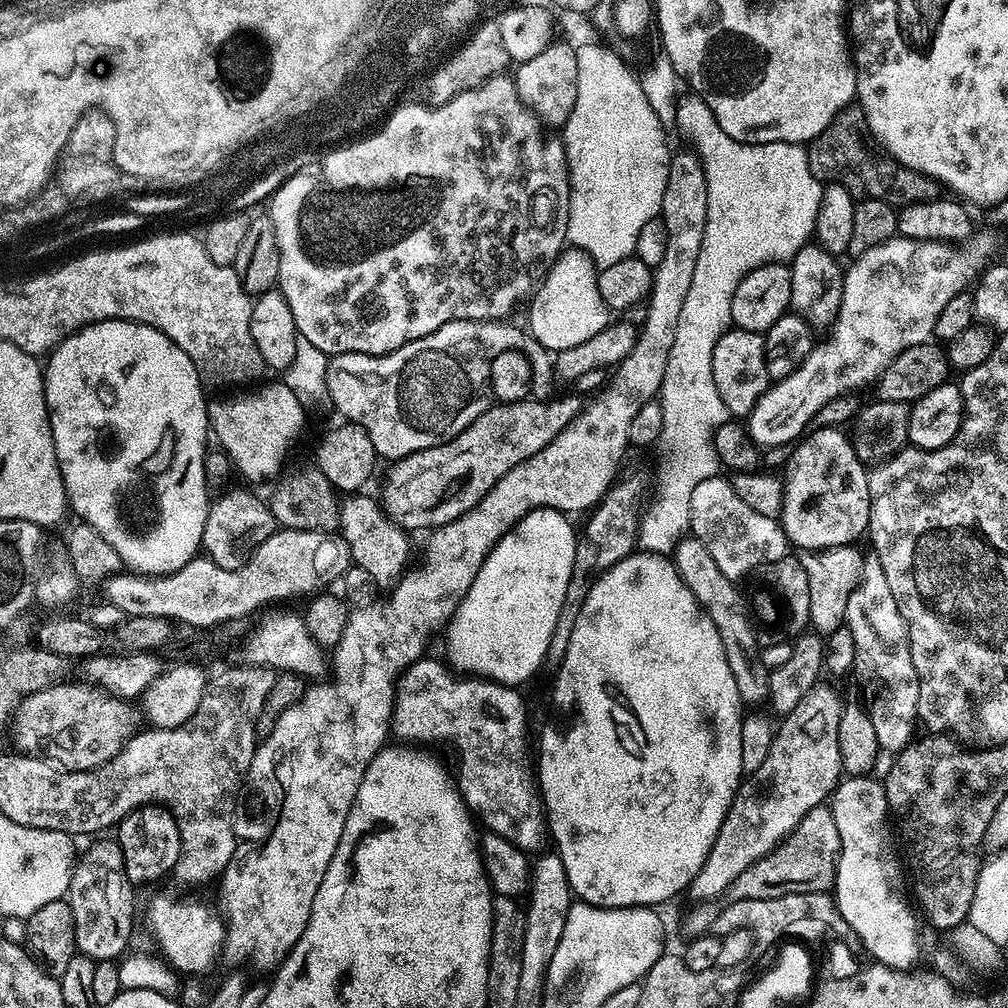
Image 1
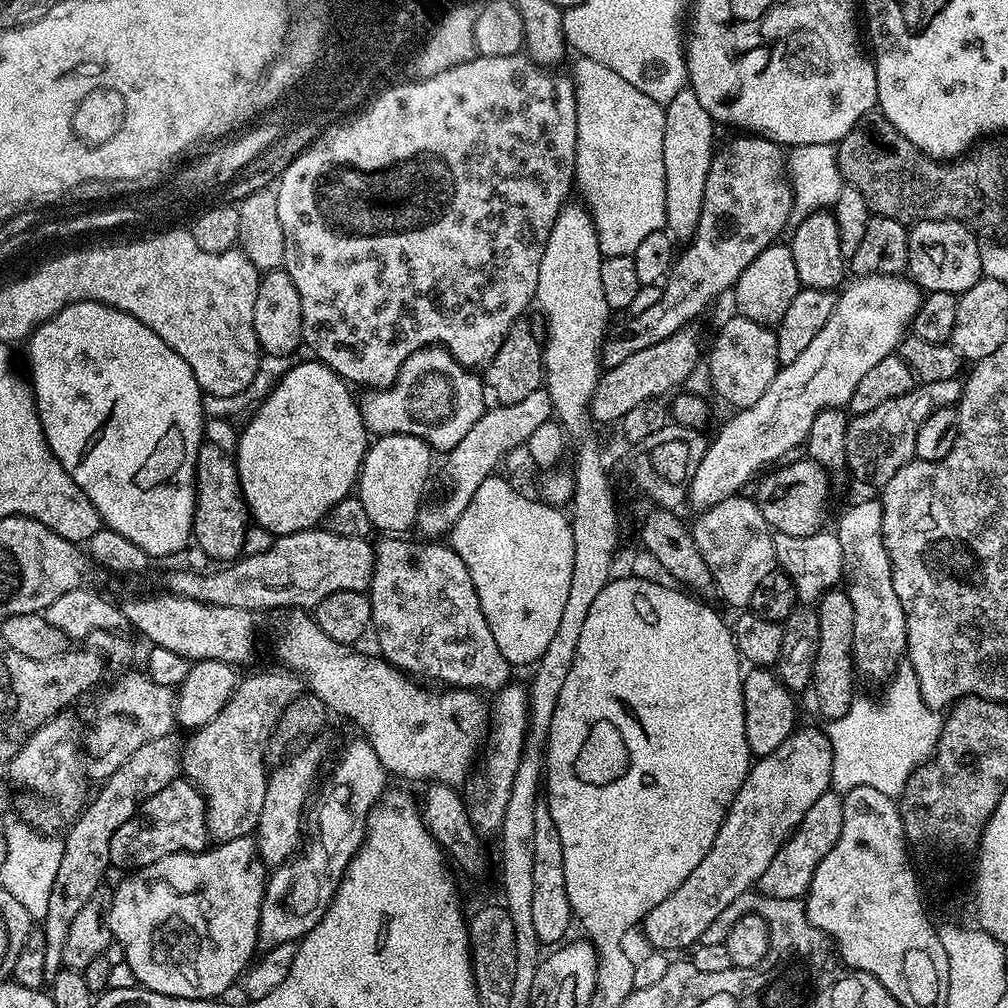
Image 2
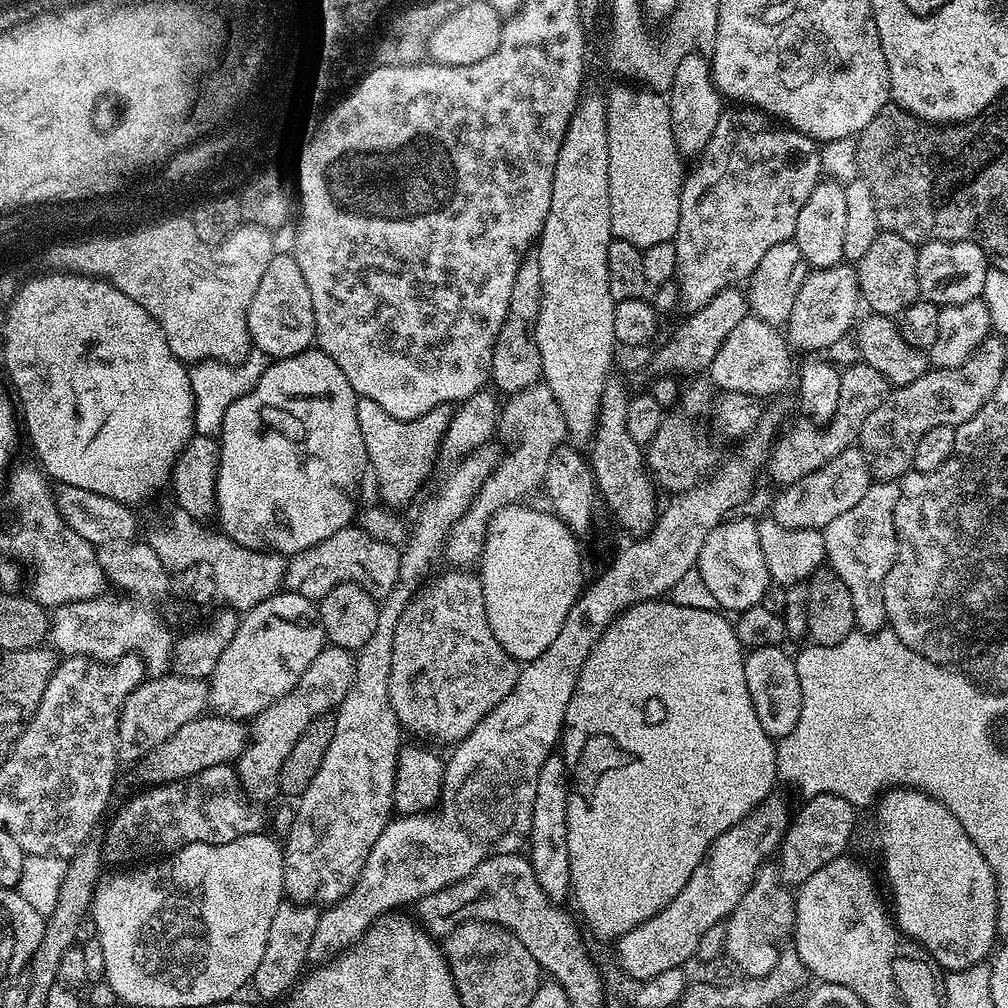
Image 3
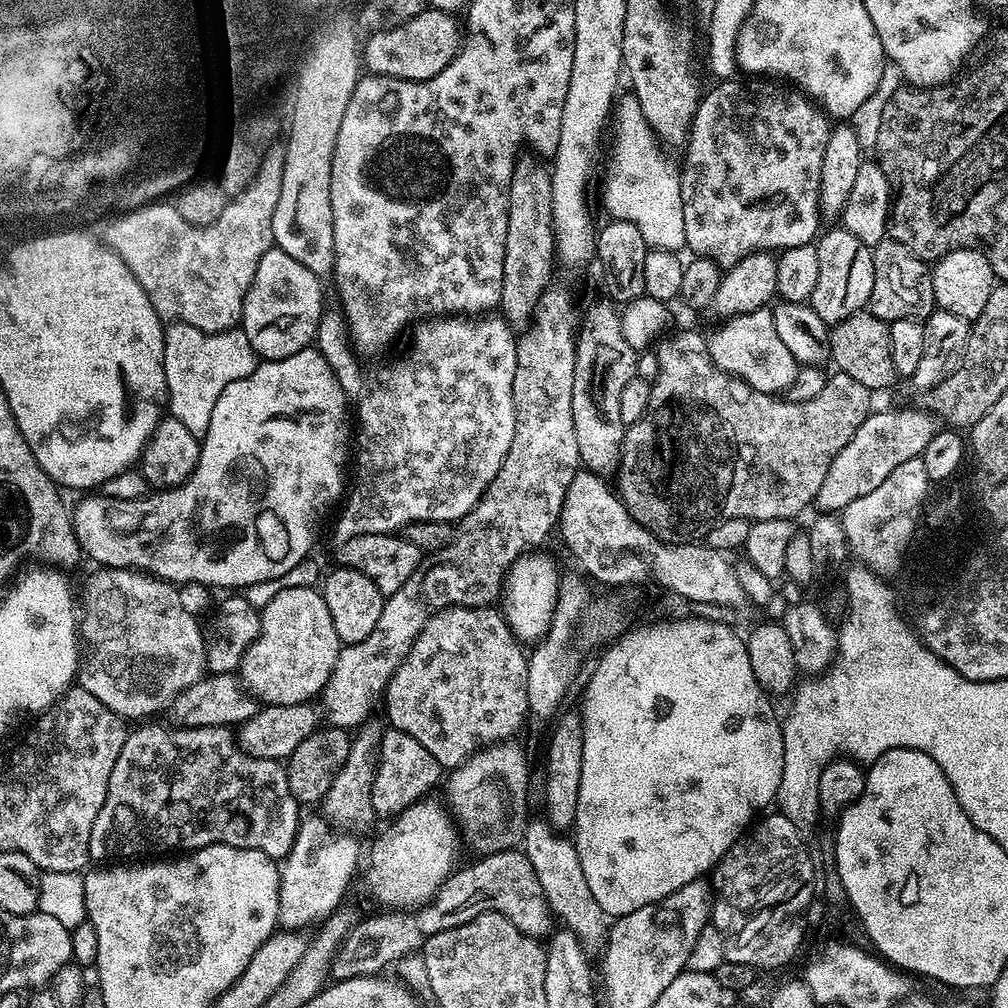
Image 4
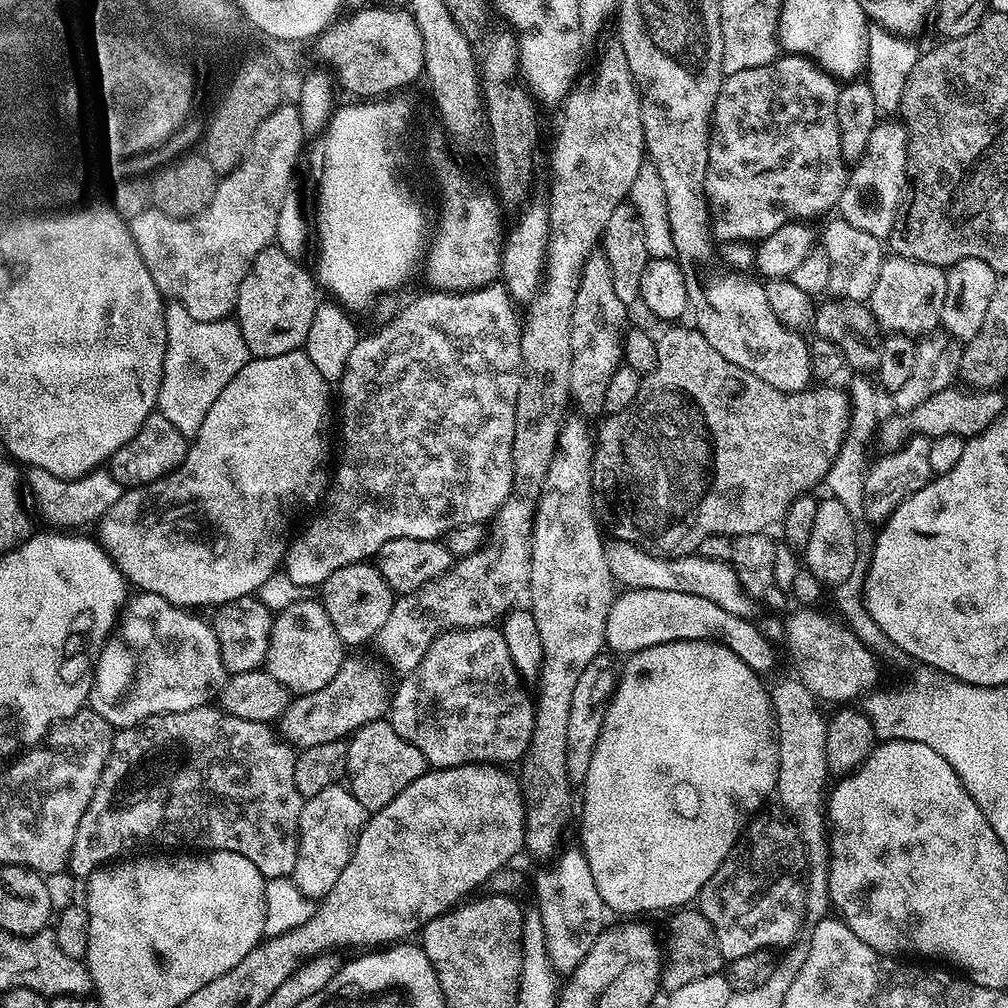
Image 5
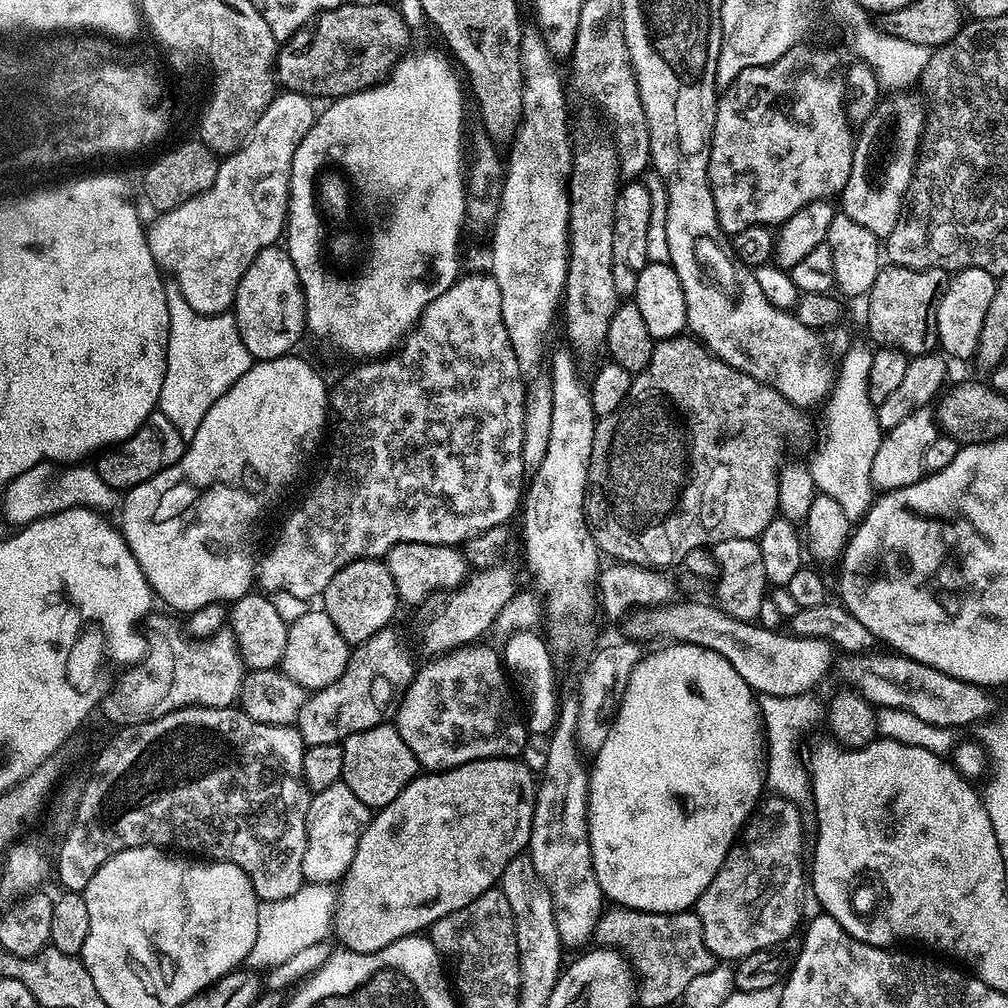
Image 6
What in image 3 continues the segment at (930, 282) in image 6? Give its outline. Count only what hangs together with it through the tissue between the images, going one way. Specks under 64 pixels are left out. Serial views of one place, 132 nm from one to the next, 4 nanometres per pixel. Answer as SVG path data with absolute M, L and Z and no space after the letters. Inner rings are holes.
M881 231L880 236L874 238L870 250L866 250L866 254L862 254L862 258L855 265L860 283L860 299L869 313L896 318L913 302L921 299L916 277L917 251L917 245L906 242L906 238L898 238L898 234L893 232Z

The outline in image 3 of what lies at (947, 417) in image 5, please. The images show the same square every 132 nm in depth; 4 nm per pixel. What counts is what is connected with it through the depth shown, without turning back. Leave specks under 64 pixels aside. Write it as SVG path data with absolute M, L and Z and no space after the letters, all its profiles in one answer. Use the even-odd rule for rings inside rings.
M853 446L842 450L838 458L826 462L816 472L806 474L798 482L787 485L776 496L772 504L771 519L777 520L787 528L819 528L823 530L838 514L846 514L866 494L868 487L874 482L867 457L859 447Z

